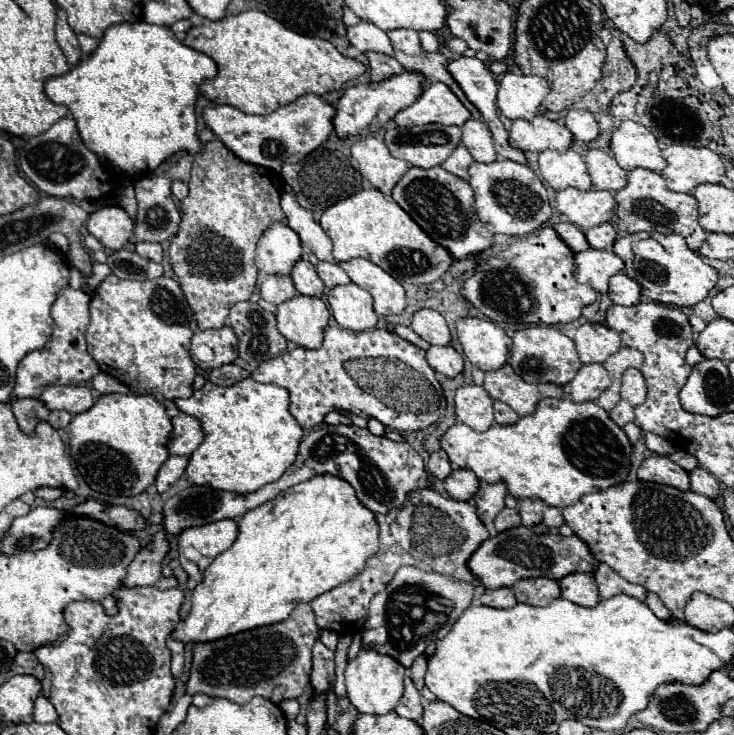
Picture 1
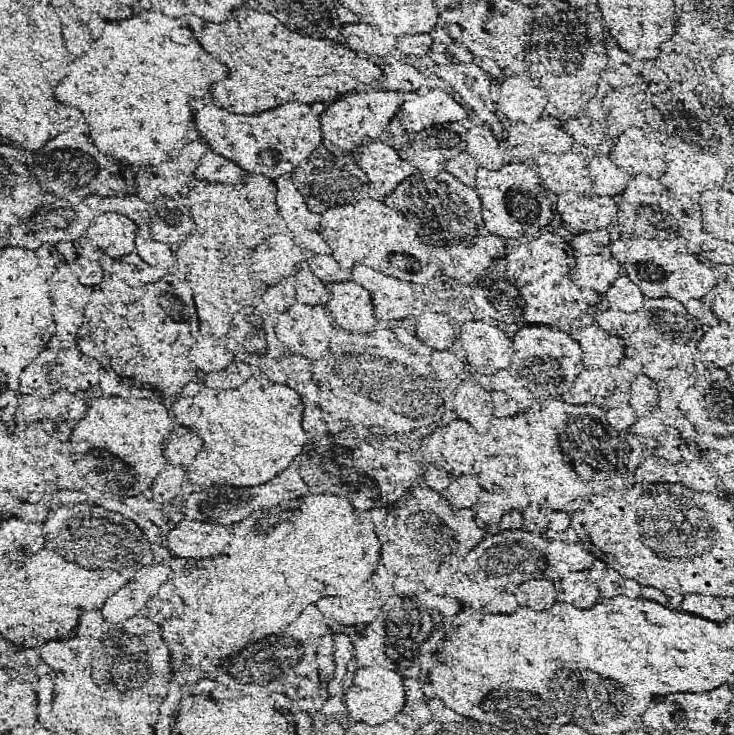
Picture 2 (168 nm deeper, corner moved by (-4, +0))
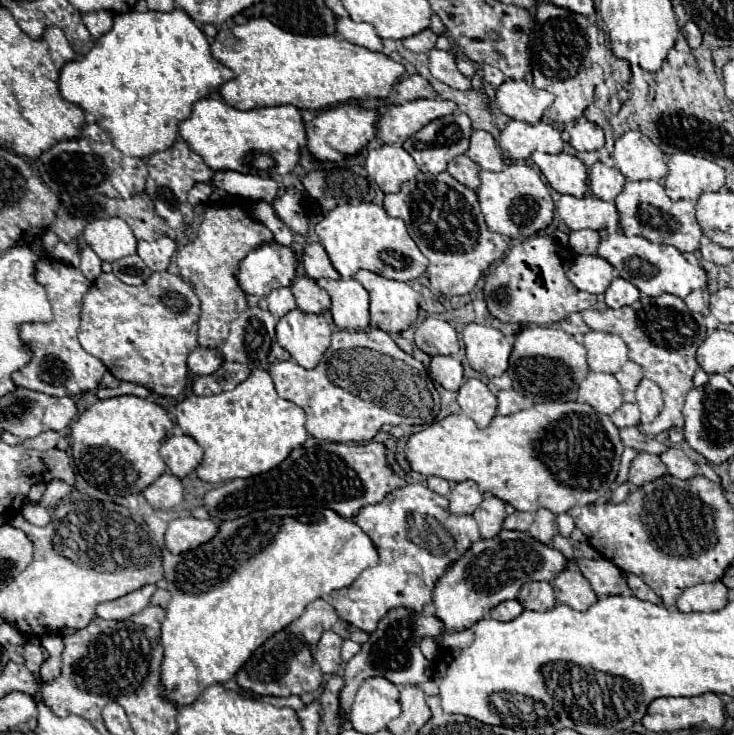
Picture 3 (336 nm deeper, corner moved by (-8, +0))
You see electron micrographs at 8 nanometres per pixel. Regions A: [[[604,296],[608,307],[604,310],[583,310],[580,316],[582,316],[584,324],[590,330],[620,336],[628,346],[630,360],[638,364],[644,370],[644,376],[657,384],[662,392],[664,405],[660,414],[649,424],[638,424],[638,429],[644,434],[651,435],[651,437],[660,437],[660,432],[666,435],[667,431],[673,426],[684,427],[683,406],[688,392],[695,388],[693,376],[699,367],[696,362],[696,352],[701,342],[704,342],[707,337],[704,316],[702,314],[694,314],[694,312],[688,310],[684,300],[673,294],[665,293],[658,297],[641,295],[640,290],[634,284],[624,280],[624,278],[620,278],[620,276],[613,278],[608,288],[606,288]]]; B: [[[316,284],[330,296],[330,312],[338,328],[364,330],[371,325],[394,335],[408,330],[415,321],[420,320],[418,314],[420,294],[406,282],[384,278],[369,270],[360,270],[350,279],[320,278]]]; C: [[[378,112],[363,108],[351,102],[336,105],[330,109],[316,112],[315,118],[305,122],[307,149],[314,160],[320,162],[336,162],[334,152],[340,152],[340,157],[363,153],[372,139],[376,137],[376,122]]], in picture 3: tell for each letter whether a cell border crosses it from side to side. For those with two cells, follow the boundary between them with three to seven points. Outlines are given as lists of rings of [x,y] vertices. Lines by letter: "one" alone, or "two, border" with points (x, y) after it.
A: two, border (641, 297), (628, 305), (616, 308), (608, 307)
B: two, border (353, 276), (369, 295), (368, 310), (369, 322), (371, 324)
C: one

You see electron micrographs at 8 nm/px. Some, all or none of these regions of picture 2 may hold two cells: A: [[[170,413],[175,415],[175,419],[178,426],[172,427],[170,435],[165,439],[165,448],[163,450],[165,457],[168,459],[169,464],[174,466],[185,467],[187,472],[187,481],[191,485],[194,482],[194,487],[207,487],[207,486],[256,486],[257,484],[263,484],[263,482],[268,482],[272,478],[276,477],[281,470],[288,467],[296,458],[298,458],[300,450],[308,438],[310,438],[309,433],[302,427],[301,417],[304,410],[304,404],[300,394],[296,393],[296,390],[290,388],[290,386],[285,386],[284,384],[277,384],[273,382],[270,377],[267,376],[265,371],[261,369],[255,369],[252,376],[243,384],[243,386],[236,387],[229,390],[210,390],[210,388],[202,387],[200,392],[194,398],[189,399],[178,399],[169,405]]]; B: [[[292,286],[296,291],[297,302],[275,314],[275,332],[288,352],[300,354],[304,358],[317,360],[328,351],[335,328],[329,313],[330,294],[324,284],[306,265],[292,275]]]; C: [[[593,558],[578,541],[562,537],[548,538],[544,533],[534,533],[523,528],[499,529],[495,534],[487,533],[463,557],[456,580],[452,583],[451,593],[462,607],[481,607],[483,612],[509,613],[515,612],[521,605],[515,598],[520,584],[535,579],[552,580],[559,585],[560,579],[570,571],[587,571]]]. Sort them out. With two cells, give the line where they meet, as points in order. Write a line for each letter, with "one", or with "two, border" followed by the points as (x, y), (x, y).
A: two, border (177, 423), (189, 425), (203, 442), (202, 449), (186, 467)
B: two, border (297, 302), (319, 303), (327, 308)
C: two, border (514, 595), (505, 591), (500, 592), (481, 607)

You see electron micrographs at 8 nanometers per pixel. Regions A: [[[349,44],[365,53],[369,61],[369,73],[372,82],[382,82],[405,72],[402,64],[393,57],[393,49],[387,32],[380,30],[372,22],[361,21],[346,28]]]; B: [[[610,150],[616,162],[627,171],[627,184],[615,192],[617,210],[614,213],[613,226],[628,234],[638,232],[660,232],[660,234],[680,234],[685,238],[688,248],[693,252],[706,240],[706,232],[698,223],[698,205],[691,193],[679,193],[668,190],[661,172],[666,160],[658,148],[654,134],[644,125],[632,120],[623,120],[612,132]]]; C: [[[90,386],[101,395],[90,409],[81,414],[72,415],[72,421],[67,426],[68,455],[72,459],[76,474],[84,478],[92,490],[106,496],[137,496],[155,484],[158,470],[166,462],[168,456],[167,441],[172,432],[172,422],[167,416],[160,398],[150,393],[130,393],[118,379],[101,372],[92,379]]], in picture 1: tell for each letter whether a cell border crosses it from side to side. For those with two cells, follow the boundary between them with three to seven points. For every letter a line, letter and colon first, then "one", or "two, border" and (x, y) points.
A: two, border (365, 53), (367, 51), (377, 51), (392, 56)
B: two, border (627, 171), (639, 166), (660, 173)
C: two, border (129, 392), (112, 392), (101, 395)

